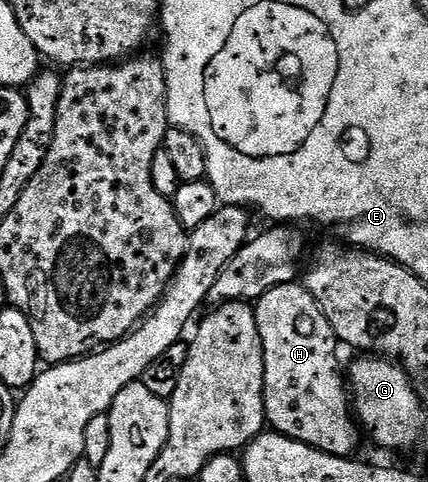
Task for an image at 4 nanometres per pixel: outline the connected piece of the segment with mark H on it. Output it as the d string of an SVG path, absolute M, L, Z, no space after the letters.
M294 282L275 286L264 292L255 301L259 338L263 342L263 406L265 423L272 431L283 434L295 442L303 442L315 450L323 450L332 456L352 457L357 448L359 424L351 407L351 396L347 391L347 380L337 369L339 341L331 330L331 322L323 318L315 298L306 290L304 283Z

